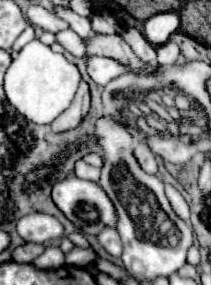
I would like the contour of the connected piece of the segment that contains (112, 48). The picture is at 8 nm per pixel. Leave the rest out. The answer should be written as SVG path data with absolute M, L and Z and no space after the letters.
M92 34L84 40L86 54L88 56L108 56L114 60L120 60L128 64L134 72L152 72L154 66L140 62L140 58L132 52L132 48L118 36L106 36L106 34Z

